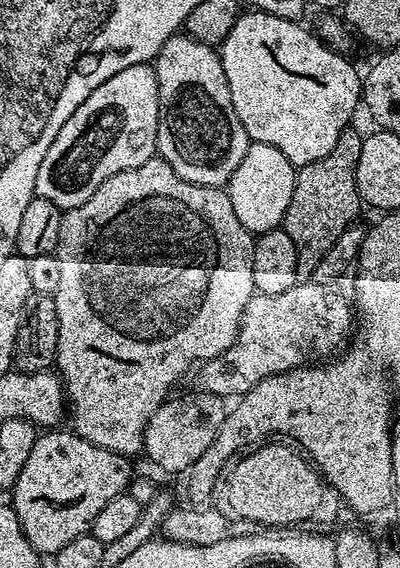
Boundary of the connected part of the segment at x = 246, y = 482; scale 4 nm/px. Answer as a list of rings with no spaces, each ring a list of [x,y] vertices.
[[[267,442],[225,466],[214,483],[210,507],[227,518],[257,522],[263,528],[291,528],[313,517],[323,504],[322,477],[300,451],[289,447]]]

